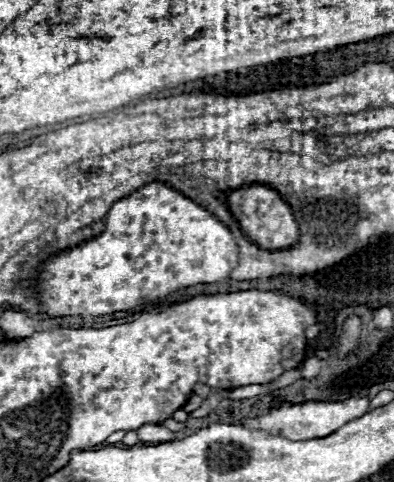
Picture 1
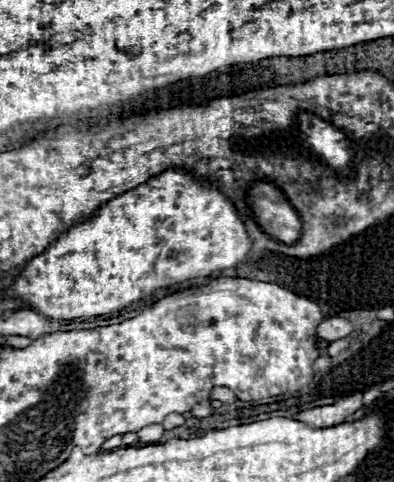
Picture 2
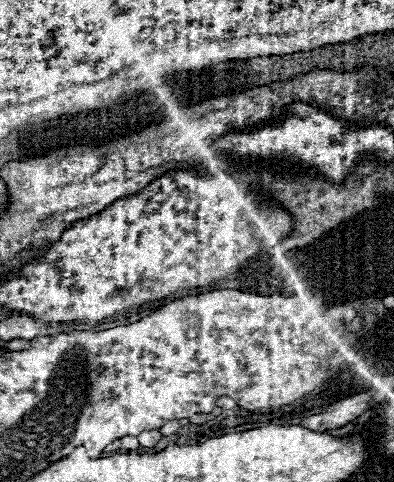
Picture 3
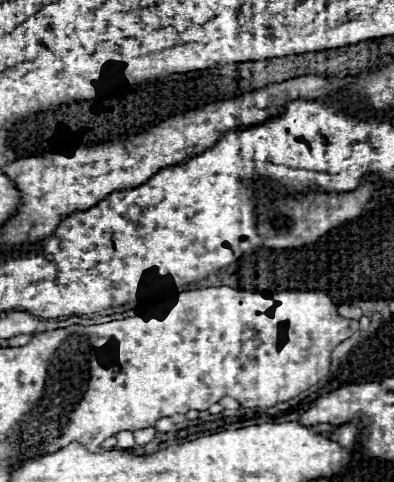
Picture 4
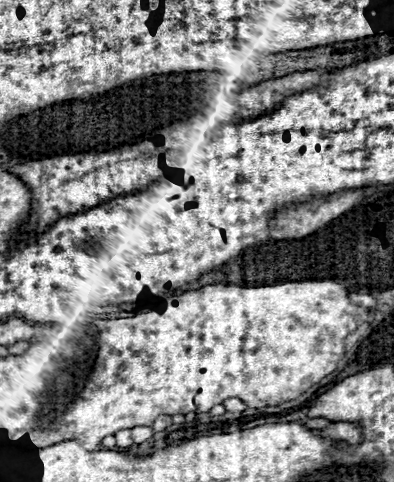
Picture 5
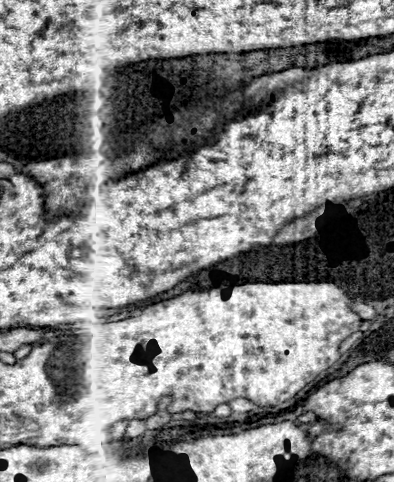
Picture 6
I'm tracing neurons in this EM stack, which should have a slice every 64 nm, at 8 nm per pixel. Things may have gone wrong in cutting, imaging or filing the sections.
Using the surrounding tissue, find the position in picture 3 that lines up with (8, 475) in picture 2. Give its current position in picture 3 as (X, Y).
(12, 472)

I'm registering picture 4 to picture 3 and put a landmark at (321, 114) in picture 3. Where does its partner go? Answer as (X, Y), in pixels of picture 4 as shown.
(325, 118)

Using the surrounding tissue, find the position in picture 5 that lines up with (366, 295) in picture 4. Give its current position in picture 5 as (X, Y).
(372, 286)

